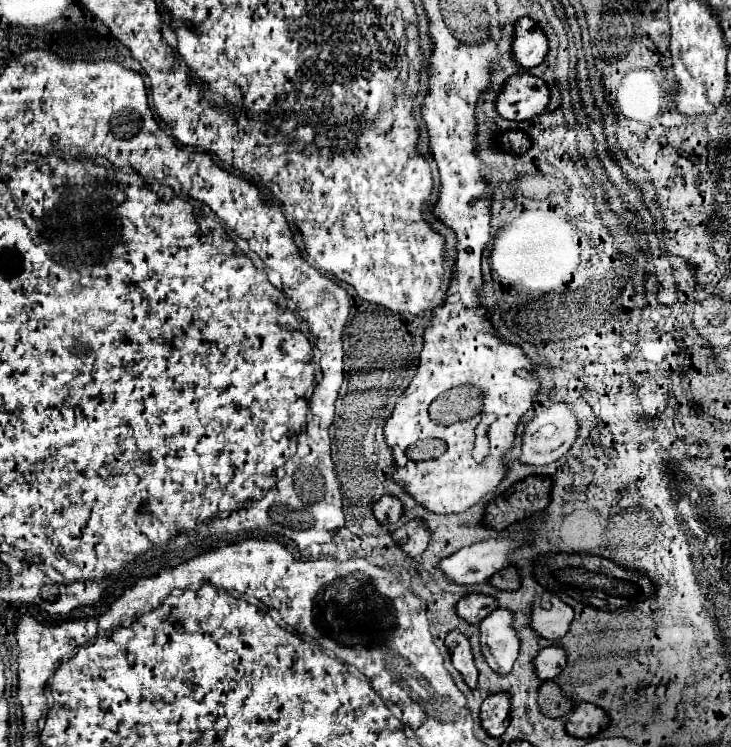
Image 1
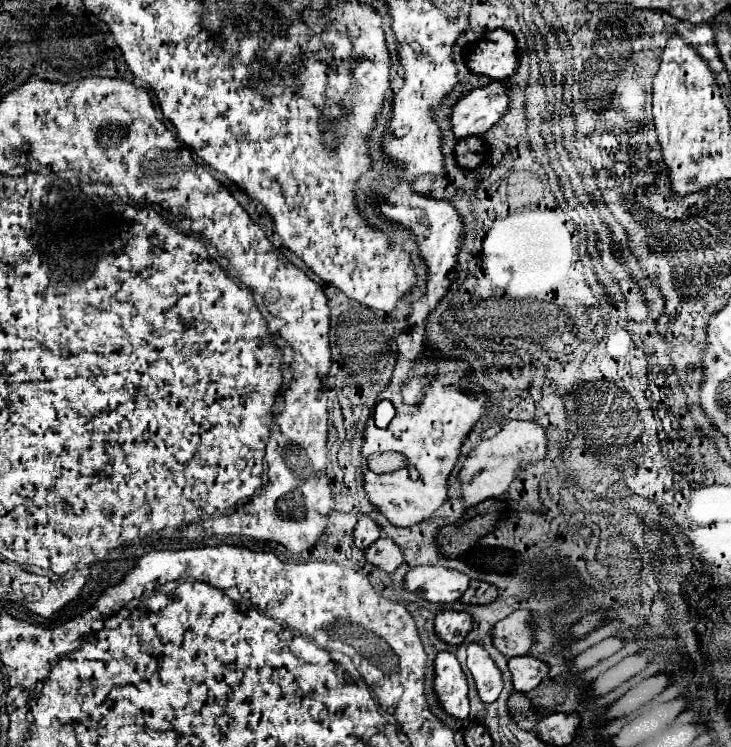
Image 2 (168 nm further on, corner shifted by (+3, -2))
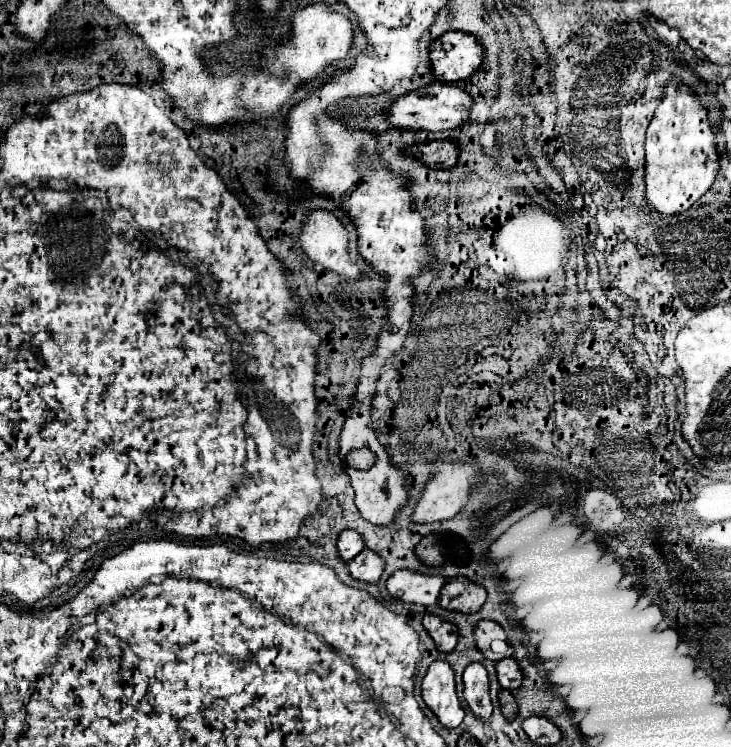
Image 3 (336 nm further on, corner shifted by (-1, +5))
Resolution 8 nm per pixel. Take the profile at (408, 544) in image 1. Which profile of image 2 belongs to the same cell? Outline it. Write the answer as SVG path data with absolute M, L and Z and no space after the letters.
M381 537L367 549L367 561L387 573L393 573L403 563L403 549L397 547L397 543L393 543L391 539Z

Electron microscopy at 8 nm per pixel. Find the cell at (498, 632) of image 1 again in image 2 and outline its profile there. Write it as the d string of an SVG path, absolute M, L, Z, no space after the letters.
M479 641L467 645L467 667L475 677L481 699L485 703L495 701L503 691L503 673Z

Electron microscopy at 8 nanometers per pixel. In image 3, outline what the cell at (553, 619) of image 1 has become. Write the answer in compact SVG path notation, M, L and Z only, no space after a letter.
M493 620L477 622L477 626L475 626L475 646L477 646L477 650L481 650L483 656L487 660L491 660L491 662L499 662L499 660L511 656L509 652L513 652L513 648L509 648L505 654L493 654L493 650L489 648L489 644L493 640L505 640L503 628L497 622L493 622Z

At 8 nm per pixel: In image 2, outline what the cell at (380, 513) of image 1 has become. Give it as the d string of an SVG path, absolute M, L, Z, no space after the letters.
M361 515L355 525L355 545L359 549L367 549L373 541L381 537L383 529L371 515Z

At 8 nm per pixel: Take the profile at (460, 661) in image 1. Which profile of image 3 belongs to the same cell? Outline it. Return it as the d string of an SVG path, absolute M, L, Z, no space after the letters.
M437 660L429 666L421 682L421 696L445 728L455 728L463 722L465 712L455 694L455 674L445 660Z

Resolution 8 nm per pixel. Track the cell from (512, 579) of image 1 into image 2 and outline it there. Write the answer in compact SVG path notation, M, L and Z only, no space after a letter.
M471 581L469 589L461 597L461 601L485 605L485 603L493 603L497 597L499 597L499 589L495 585L485 583L485 581Z

